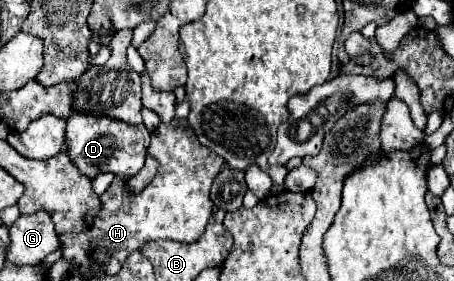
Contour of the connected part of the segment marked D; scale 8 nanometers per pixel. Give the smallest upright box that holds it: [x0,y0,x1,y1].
[67,112,149,178]

